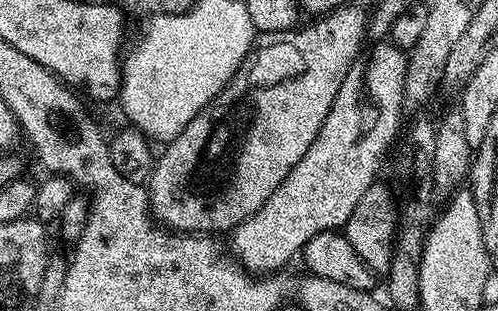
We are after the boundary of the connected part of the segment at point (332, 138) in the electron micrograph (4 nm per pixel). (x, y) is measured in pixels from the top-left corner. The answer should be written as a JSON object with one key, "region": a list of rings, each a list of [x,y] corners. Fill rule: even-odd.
{"region":[[[386,40],[375,41],[370,47],[363,49],[344,76],[344,84],[340,84],[340,92],[336,92],[336,100],[332,100],[332,108],[300,164],[284,176],[280,188],[258,211],[229,235],[233,257],[249,273],[265,276],[281,271],[301,255],[312,236],[345,227],[352,208],[360,204],[360,196],[375,185],[382,153],[393,142],[402,120],[406,54]]]}

